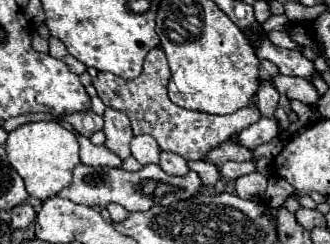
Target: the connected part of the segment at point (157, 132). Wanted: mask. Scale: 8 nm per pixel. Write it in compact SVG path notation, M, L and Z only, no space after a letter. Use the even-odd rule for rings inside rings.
M156 47L148 51L144 69L136 79L122 79L110 71L108 73L100 71L98 77L92 81L92 85L96 87L96 93L106 107L112 107L128 115L134 135L144 135L144 133L152 135L162 151L176 153L186 161L200 161L202 157L208 155L210 149L228 141L230 137L234 137L236 133L250 127L262 117L256 103L242 107L232 115L208 115L202 111L182 109L168 99L168 79L170 79L170 69L166 53L160 47Z

